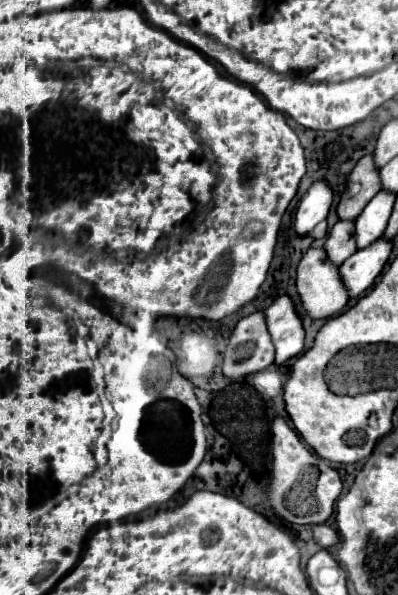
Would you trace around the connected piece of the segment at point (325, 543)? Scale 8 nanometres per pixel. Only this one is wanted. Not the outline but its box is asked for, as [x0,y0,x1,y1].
[312,524,338,548]

